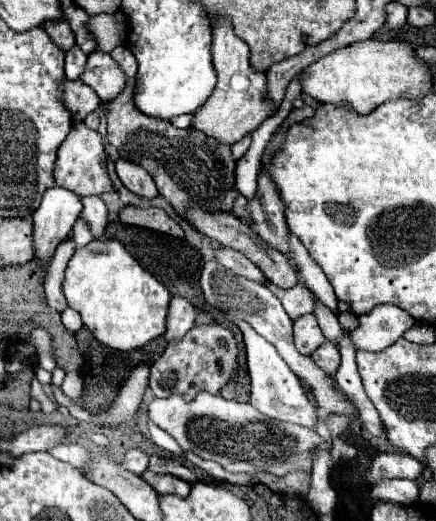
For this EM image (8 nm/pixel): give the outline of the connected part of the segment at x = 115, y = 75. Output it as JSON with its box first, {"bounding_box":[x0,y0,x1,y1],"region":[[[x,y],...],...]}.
{"bounding_box":[81,51,125,101],"region":[[[93,51],[85,63],[85,71],[81,73],[81,81],[89,85],[101,101],[115,99],[119,91],[125,87],[125,75],[119,65],[111,59],[109,53]]]}

